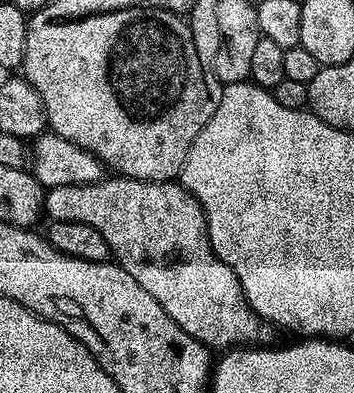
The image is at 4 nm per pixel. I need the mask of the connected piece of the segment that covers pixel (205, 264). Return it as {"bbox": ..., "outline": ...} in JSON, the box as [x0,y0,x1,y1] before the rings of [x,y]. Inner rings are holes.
{"bbox":[43,176,265,352],"outline":[[[103,176],[93,183],[69,183],[46,191],[43,209],[51,222],[84,222],[89,228],[97,228],[105,236],[110,257],[118,266],[178,324],[189,336],[205,347],[226,352],[232,348],[247,348],[263,334],[265,323],[247,305],[239,281],[221,259],[211,251],[207,239],[207,218],[199,201],[187,191],[187,187],[175,180],[143,182],[139,178]]]}

